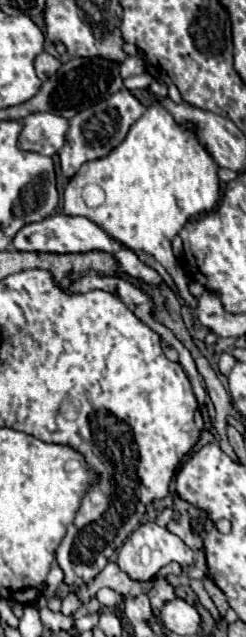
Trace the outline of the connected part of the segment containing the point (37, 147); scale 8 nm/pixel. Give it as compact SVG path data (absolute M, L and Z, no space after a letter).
M35 112L27 118L23 118L21 122L23 130L19 134L19 148L25 152L37 152L43 156L55 156L57 150L63 146L65 142L65 132L67 132L67 120L49 112Z

